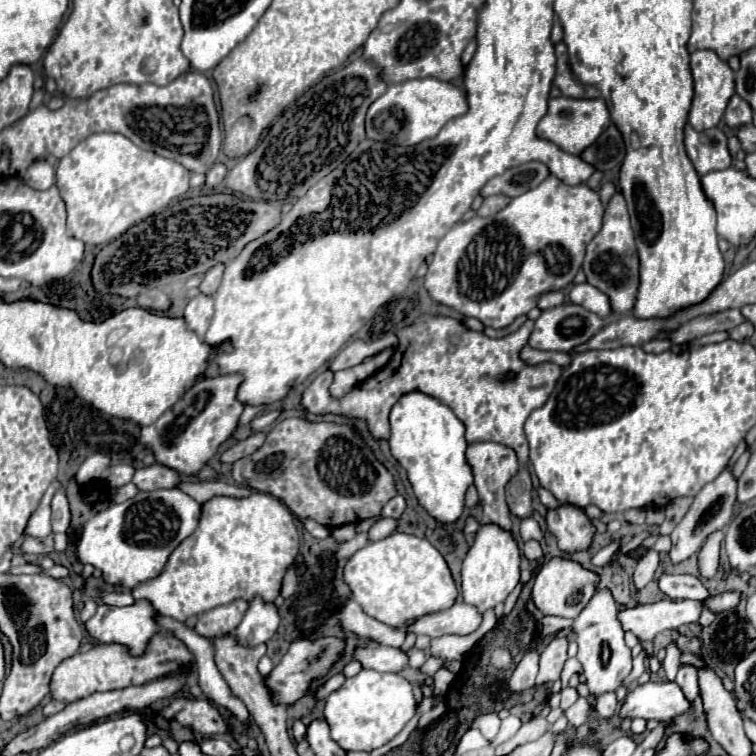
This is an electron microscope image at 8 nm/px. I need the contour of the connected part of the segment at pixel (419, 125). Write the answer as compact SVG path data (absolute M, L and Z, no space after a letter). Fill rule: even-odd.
M416 78L416 80L406 80L400 84L392 84L388 86L386 94L382 94L370 108L366 114L366 134L370 140L378 140L378 142L386 142L386 144L396 144L396 146L414 146L420 144L422 140L434 138L440 128L456 118L468 112L468 104L466 104L466 92L450 82L442 82L438 78Z

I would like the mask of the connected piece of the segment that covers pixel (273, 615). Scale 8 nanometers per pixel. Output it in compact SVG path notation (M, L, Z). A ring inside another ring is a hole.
M254 598L244 614L240 626L234 630L238 644L252 648L262 642L268 642L280 624L280 616L274 604L266 604L260 598Z

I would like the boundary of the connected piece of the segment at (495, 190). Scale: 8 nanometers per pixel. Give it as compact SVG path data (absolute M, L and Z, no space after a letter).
M526 162L520 166L508 168L500 176L494 176L480 190L480 196L488 198L494 194L504 194L508 198L514 198L514 196L520 196L522 192L528 192L530 188L536 188L542 180L546 180L548 174L550 170L542 162Z

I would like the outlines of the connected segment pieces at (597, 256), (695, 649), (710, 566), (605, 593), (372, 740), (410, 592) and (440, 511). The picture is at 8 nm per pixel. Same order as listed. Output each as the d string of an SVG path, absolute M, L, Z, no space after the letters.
M616 192L610 204L606 206L602 230L588 244L582 270L592 286L596 286L606 296L610 296L614 314L624 314L634 308L636 290L638 290L638 254L636 254L636 244L634 244L626 202L620 192Z
M681 635L677 639L677 646L680 651L692 652L693 654L698 654L699 656L702 656L701 643L697 637Z
M722 532L710 534L698 552L698 571L704 580L712 580L718 570L722 538L724 538Z
M596 590L592 600L574 620L572 632L576 634L578 660L582 662L590 692L598 696L616 690L632 670L632 656L630 656L630 648L624 644L624 630L618 620L618 604L614 602L610 590Z
M362 670L326 698L324 720L328 722L332 740L344 750L372 752L388 744L414 716L412 686L400 674L382 674L376 670Z
M394 532L360 548L352 558L348 558L344 580L352 590L352 598L368 616L394 628L410 624L422 614L446 610L458 598L444 556L426 538L404 532Z
M422 392L404 394L390 412L390 450L392 456L406 470L412 492L418 504L444 526L460 520L464 512L464 496L472 486L472 468L466 460L468 442L464 438L464 424L440 400Z

